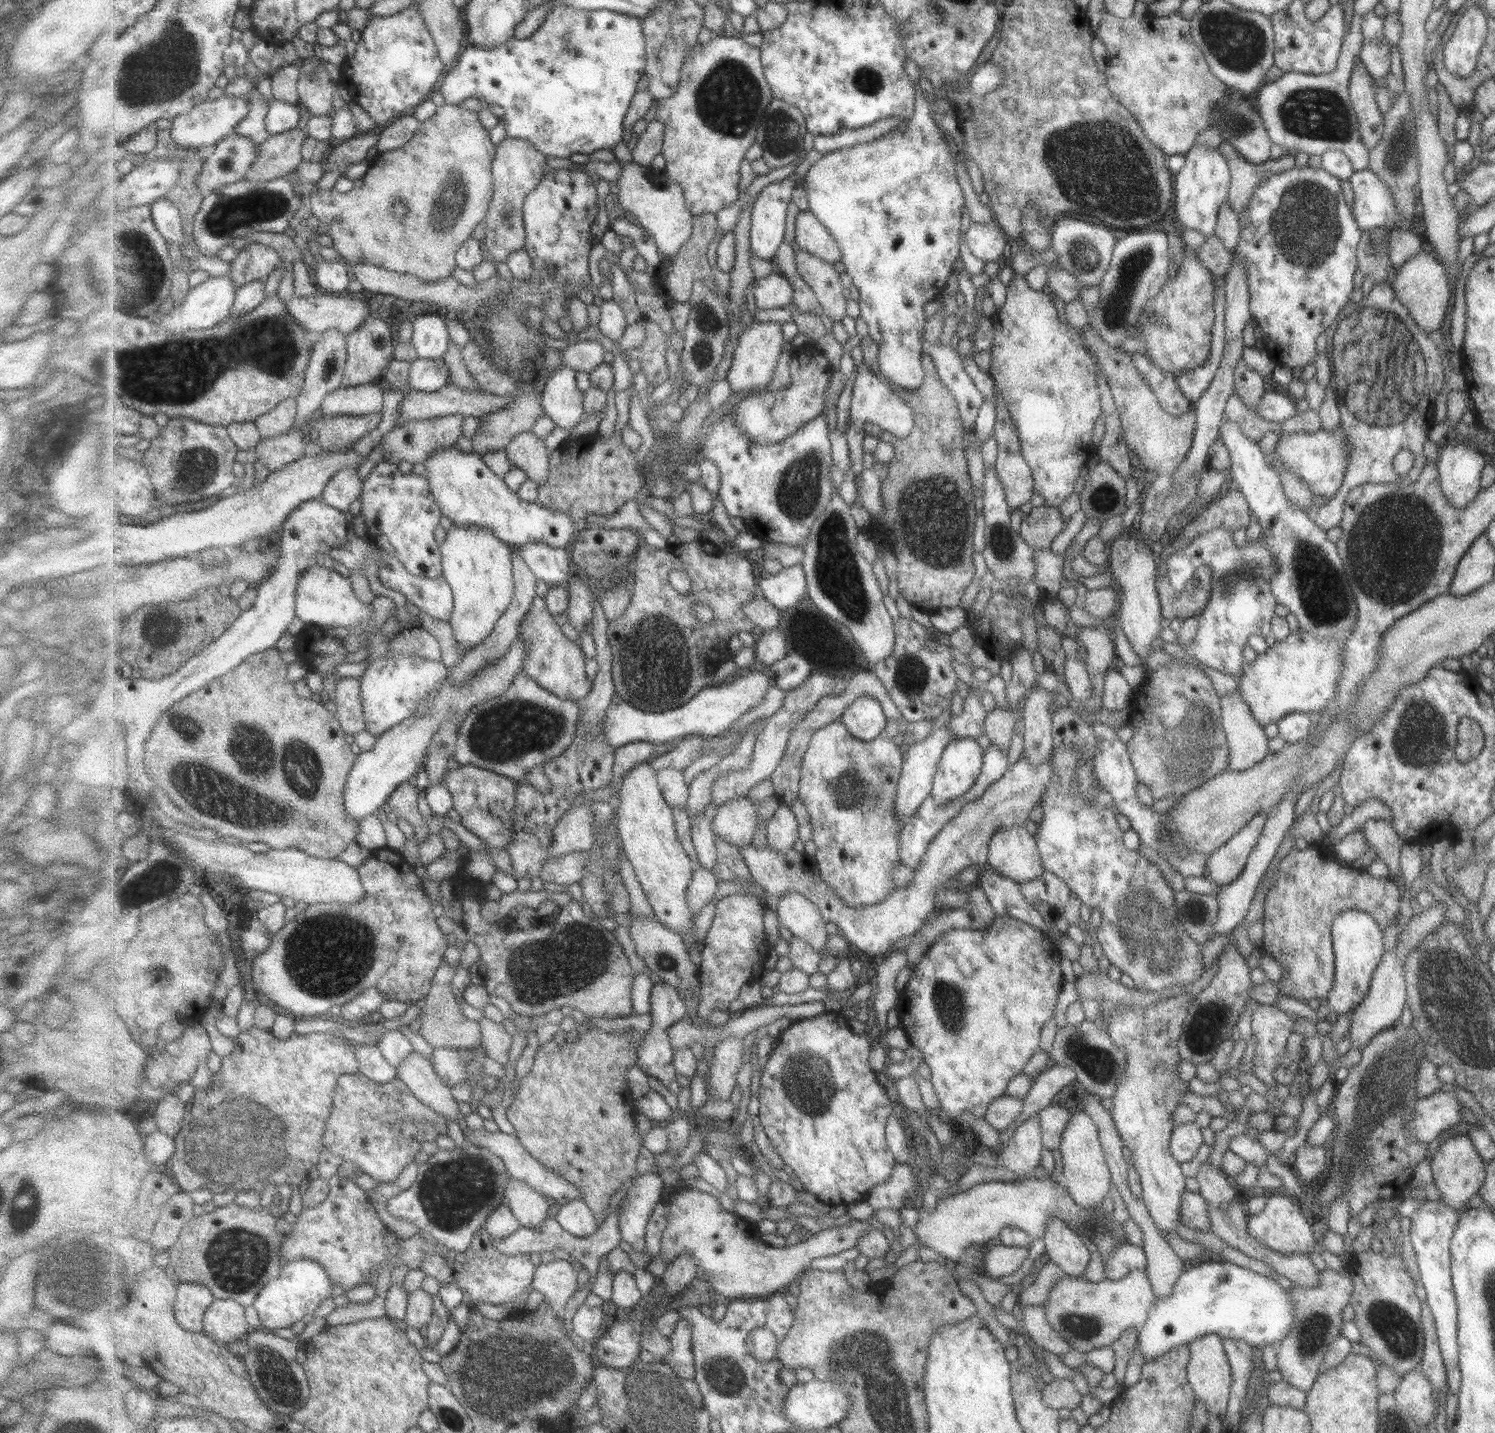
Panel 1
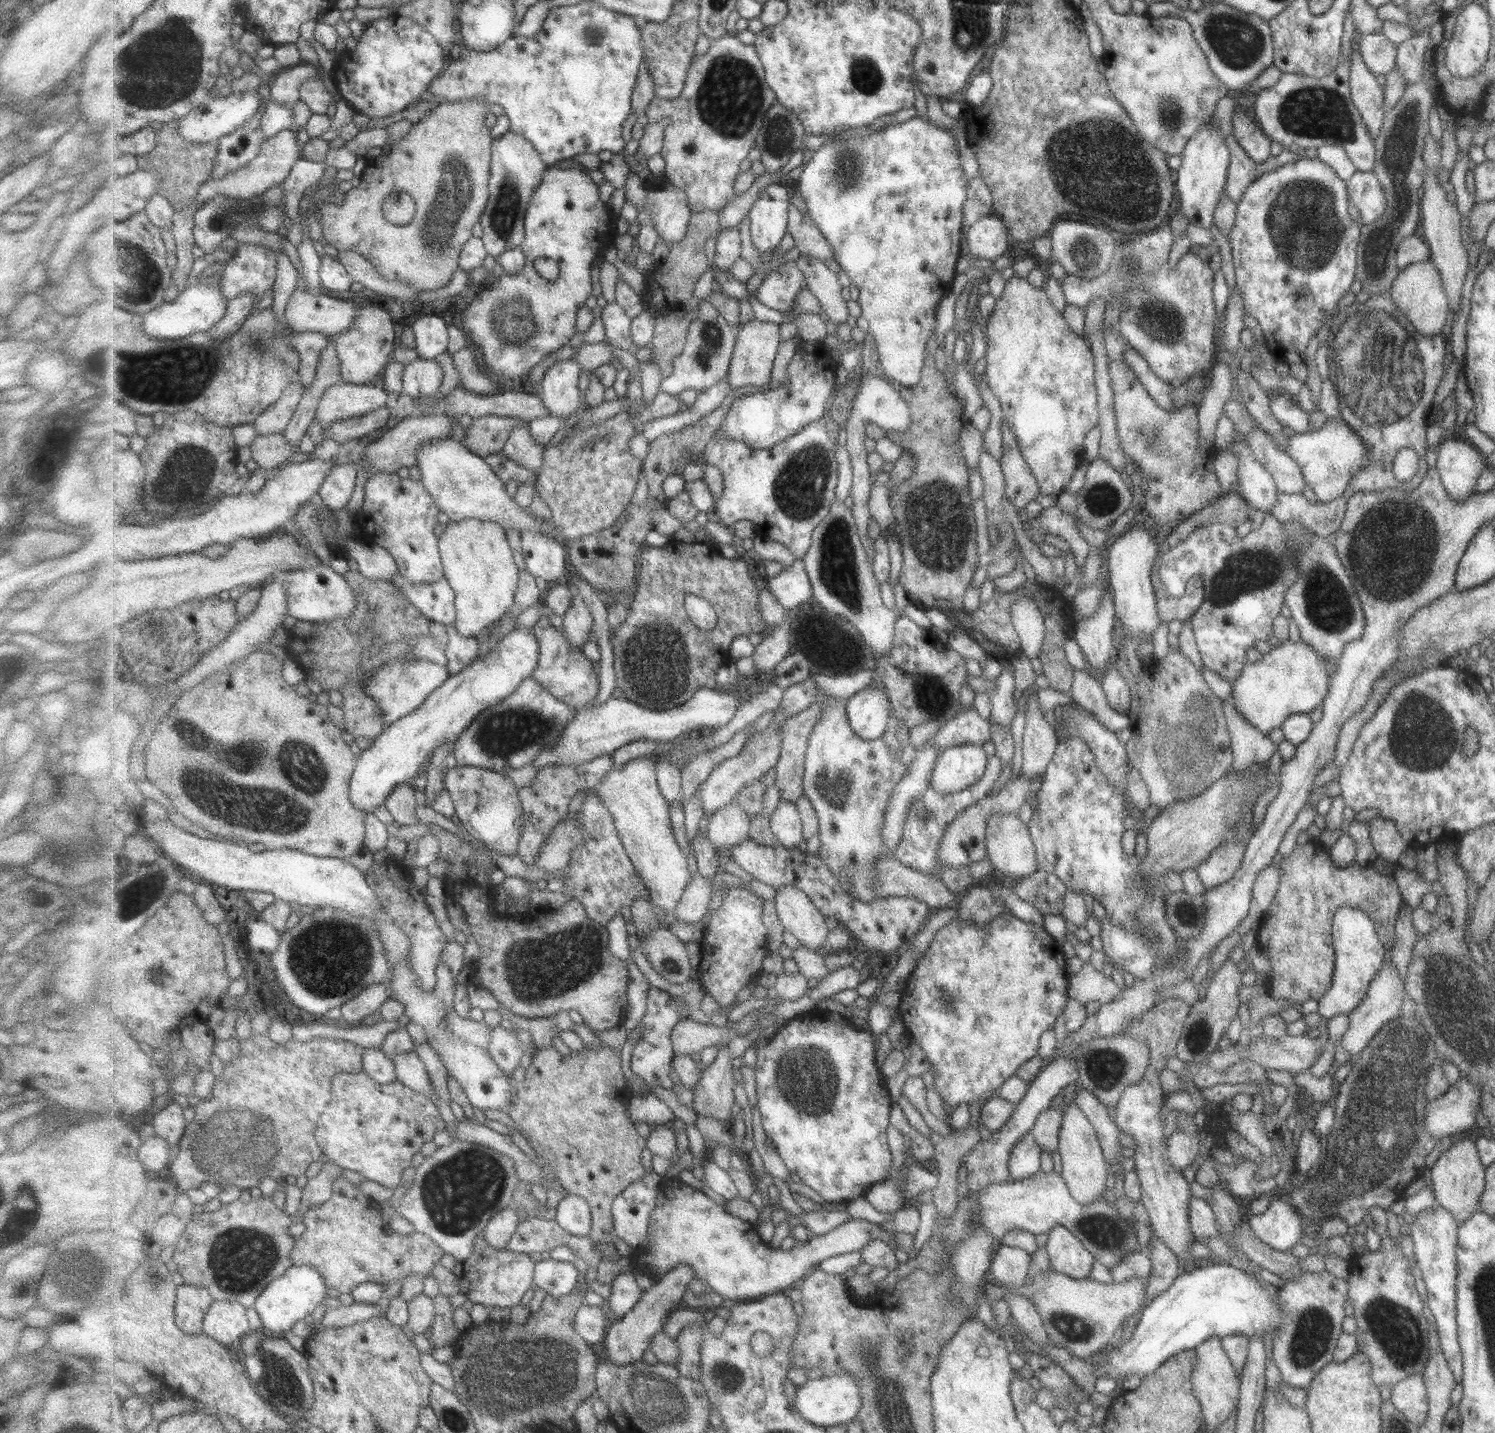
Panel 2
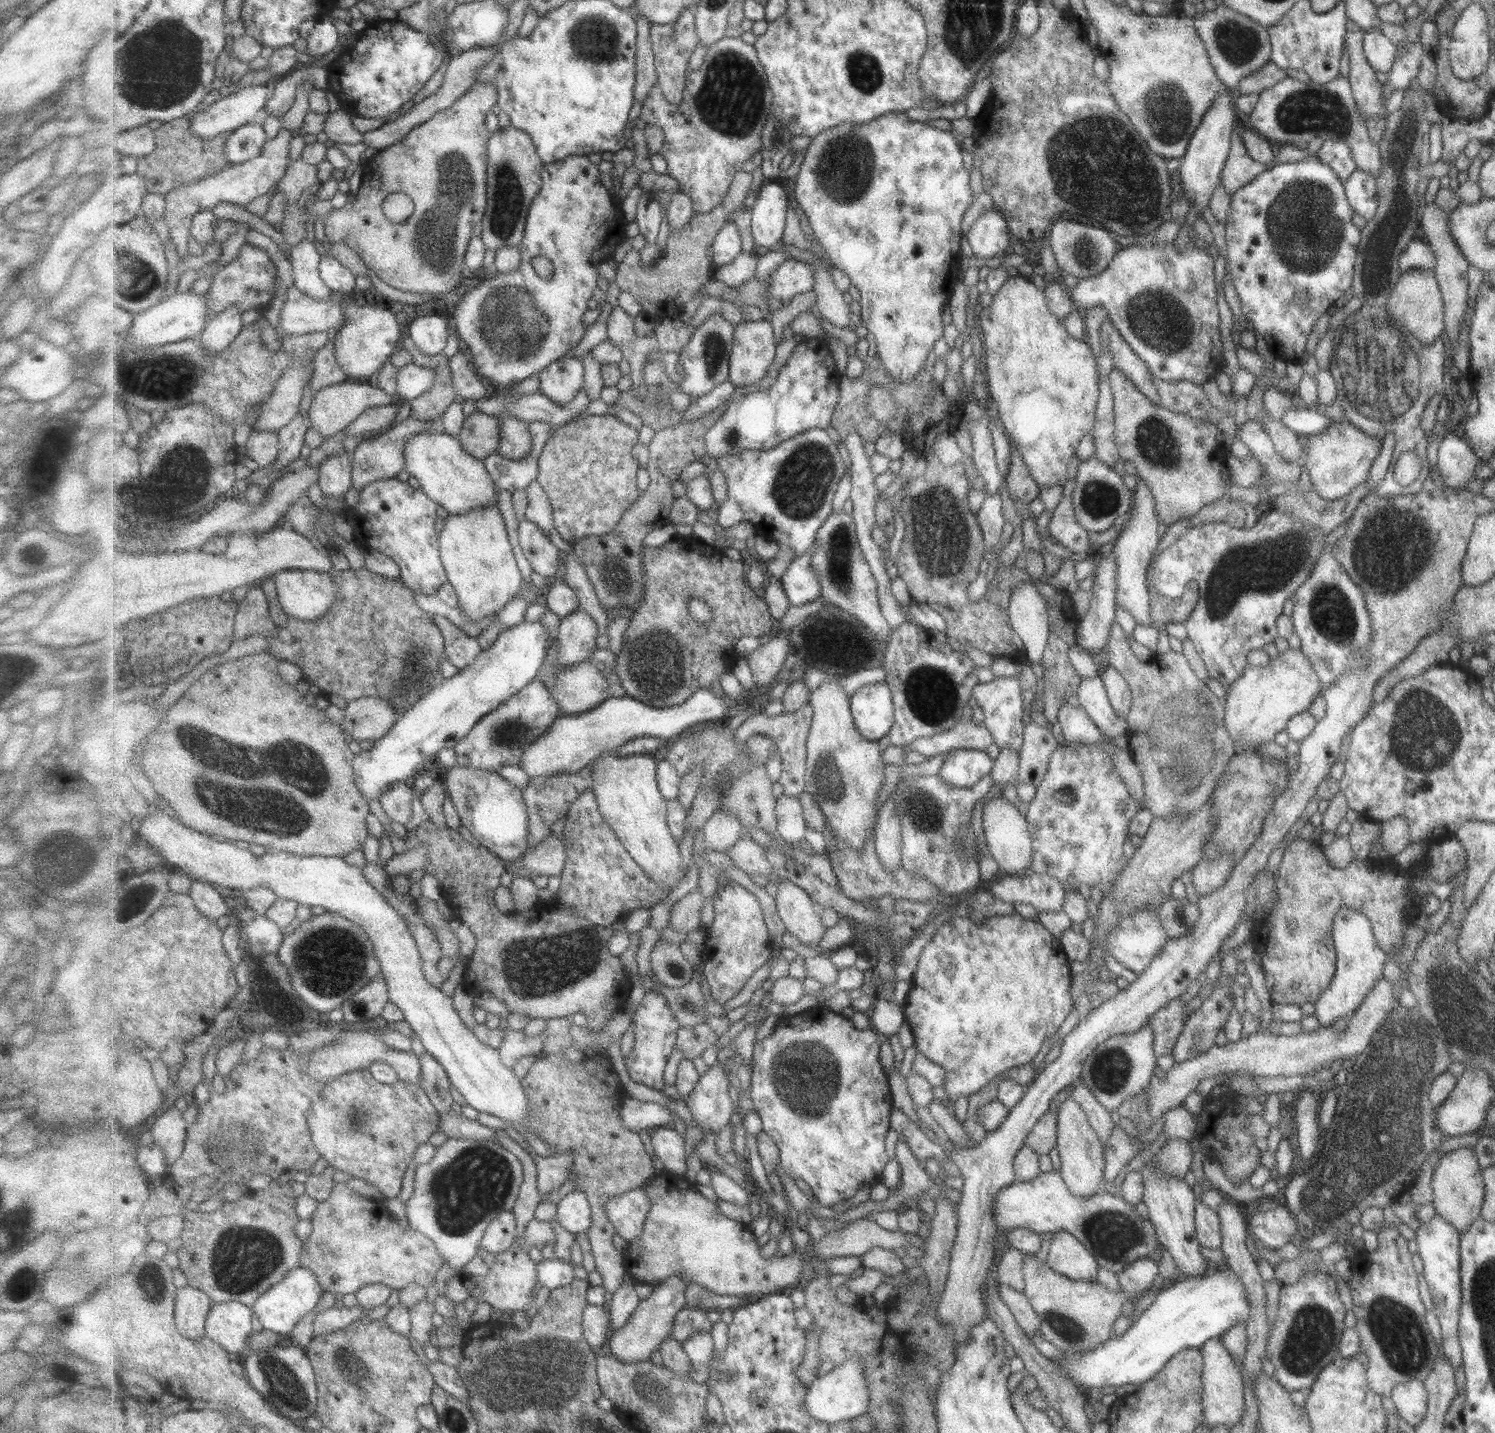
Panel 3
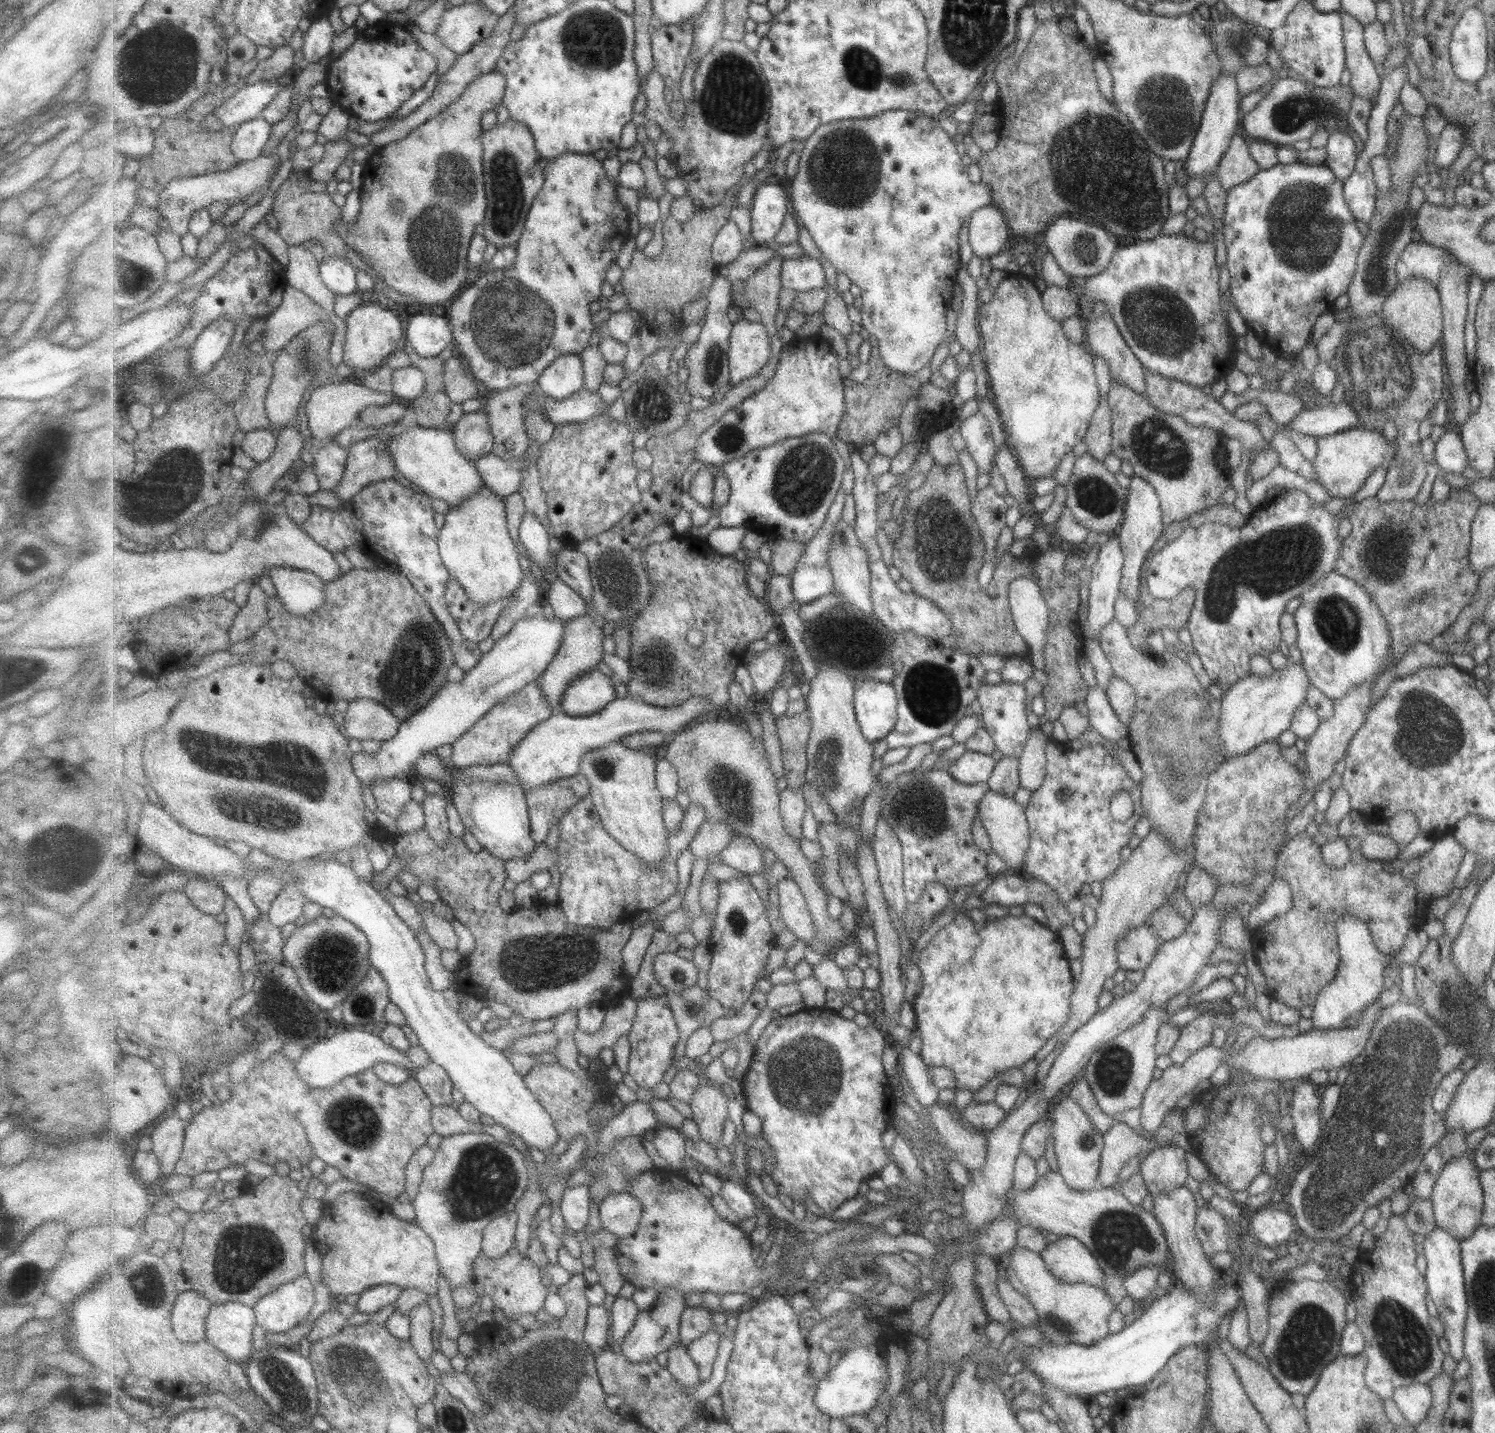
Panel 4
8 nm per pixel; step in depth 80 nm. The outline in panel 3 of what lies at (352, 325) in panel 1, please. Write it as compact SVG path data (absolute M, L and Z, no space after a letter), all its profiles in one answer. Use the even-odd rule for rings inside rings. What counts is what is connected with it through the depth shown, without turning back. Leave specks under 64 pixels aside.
M293 287L287 290L284 305L278 328L275 328L277 339L282 343L286 336L325 332L329 328L345 324L345 315L337 297L315 300Z

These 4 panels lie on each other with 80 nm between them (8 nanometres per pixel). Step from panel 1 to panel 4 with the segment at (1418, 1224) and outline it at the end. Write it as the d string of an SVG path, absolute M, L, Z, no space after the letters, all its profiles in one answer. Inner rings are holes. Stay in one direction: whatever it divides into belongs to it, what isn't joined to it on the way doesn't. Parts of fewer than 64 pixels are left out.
M1435 1227L1429 1235L1423 1238L1421 1243L1421 1252L1425 1258L1425 1272L1423 1272L1423 1281L1426 1288L1426 1294L1431 1298L1438 1314L1438 1320L1443 1327L1443 1338L1448 1346L1450 1358L1459 1362L1462 1358L1461 1341L1463 1341L1463 1329L1466 1317L1467 1299L1463 1288L1462 1268L1460 1264L1459 1242L1444 1229Z

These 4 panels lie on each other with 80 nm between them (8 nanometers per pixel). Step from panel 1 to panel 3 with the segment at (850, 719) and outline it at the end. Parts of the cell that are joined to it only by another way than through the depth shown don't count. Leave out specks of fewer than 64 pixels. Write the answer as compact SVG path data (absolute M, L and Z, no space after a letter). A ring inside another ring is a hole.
M885 682L868 684L852 694L852 718L869 741L876 742L890 734L895 714L892 688Z

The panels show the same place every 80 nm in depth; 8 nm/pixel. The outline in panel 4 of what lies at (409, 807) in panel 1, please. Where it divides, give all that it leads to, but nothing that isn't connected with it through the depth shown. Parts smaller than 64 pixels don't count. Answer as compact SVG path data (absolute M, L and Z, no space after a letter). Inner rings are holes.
M391 777L377 780L371 792L376 798L378 809L394 819L411 802L411 784L406 779Z

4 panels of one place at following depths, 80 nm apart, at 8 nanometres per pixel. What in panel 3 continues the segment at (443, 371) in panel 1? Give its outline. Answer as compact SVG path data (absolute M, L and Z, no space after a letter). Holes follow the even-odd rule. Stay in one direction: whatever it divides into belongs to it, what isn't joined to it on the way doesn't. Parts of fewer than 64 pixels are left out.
M415 363L399 369L397 376L398 396L412 401L425 395L435 384L435 372L432 368L423 368Z

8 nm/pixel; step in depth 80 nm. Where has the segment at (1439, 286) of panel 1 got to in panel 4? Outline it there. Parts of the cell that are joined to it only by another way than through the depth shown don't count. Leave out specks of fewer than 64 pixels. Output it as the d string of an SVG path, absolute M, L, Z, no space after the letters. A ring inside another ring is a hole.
M1407 279L1385 298L1380 311L1382 324L1402 343L1417 352L1427 352L1442 335L1442 316L1439 294L1435 287L1423 279Z

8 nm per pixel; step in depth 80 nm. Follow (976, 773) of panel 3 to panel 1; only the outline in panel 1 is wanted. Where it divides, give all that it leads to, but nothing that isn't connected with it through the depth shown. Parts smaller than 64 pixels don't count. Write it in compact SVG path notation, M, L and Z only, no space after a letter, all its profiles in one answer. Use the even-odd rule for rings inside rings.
M975 739L951 741L939 762L931 796L937 806L962 799L984 769L985 750Z

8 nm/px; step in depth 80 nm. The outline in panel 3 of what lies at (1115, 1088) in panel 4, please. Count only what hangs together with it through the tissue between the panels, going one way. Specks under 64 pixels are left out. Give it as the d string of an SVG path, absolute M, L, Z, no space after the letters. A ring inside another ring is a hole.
M1143 1023L1133 1033L1108 1038L1098 1044L1083 1061L1078 1082L1083 1083L1093 1093L1095 1100L1107 1112L1116 1110L1121 1102L1134 1098L1148 1086L1156 1065L1153 1042L1153 1033L1147 1023Z

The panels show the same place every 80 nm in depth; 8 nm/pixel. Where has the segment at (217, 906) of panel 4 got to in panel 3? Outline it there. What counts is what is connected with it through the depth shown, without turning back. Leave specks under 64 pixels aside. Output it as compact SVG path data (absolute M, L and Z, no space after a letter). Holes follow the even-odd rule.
M192 880L192 886L189 895L193 897L196 907L200 909L205 916L213 920L229 914L228 900L224 894L224 890L211 883Z

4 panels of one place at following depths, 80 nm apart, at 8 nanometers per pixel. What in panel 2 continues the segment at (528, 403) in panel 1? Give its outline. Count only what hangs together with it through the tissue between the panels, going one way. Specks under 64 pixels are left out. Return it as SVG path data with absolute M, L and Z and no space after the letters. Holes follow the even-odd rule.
M489 415L472 419L470 427L465 430L463 443L477 456L499 454L504 449L512 428L519 423L529 424L528 420L518 420L511 416Z

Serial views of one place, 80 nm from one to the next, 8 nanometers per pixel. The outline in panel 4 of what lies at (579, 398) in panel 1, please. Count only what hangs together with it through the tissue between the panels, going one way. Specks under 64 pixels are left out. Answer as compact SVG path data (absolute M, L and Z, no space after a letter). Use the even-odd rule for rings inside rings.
M565 355L555 359L537 382L544 396L565 400L585 387L584 364L580 355Z

